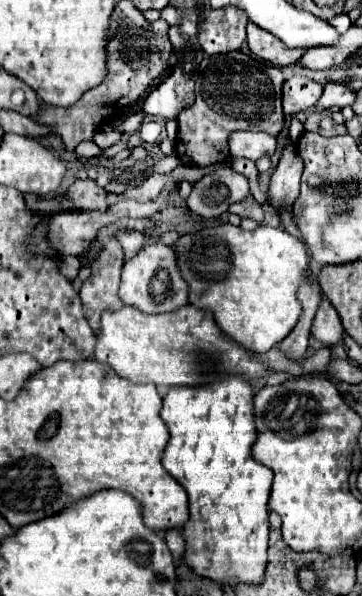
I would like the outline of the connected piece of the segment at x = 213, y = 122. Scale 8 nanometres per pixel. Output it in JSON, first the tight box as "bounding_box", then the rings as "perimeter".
{"bounding_box":[175,52,285,166],"perimeter":[[[229,52],[203,58],[197,76],[195,104],[179,118],[175,152],[185,166],[211,166],[229,160],[229,134],[237,130],[269,132],[277,136],[285,124],[281,110],[283,72],[277,66],[255,60],[243,52]]]}

